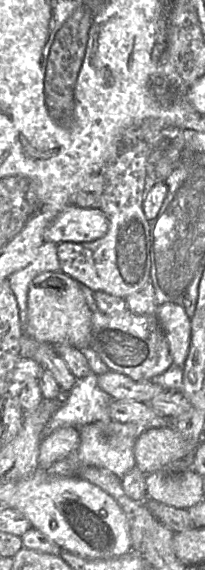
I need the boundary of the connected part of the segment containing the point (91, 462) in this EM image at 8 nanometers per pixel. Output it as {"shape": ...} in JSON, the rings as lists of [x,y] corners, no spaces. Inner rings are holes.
{"shape":[[[91,373],[85,378],[77,379],[73,388],[52,415],[42,432],[43,437],[64,426],[78,428],[79,445],[64,460],[55,462],[46,471],[50,477],[63,478],[77,476],[82,467],[98,467],[113,473],[120,480],[135,466],[134,447],[139,436],[149,428],[134,423],[111,421],[109,405],[114,400],[97,384],[97,375]]]}

